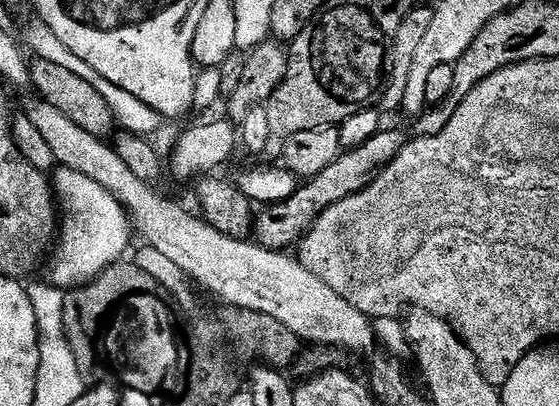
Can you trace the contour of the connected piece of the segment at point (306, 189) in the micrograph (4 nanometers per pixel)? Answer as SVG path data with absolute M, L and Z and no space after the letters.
M385 127L381 132L371 135L367 143L354 149L345 149L335 159L335 163L331 163L331 167L308 178L290 197L274 205L266 205L256 214L252 231L256 244L264 249L292 250L313 226L315 219L319 219L319 215L327 211L327 207L335 207L335 203L367 188L397 158L406 143L407 136L405 137L403 130Z

